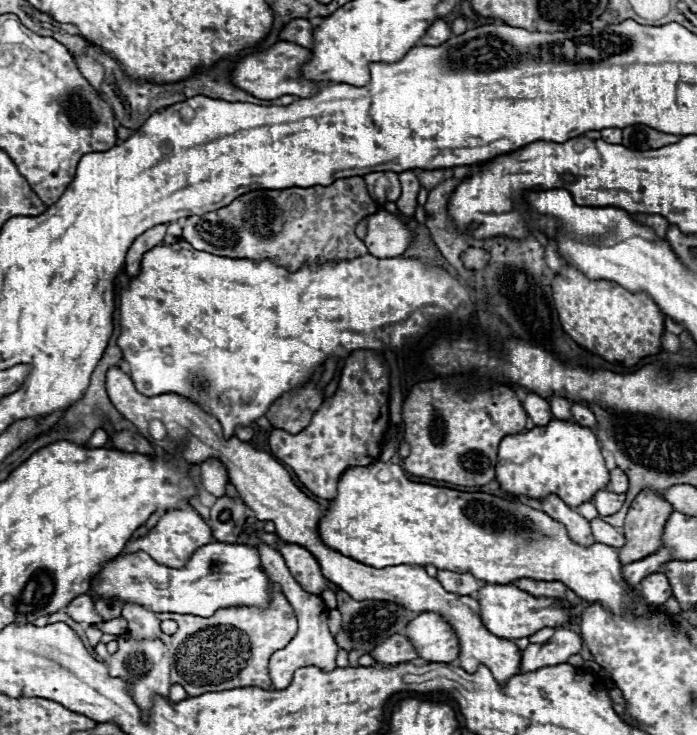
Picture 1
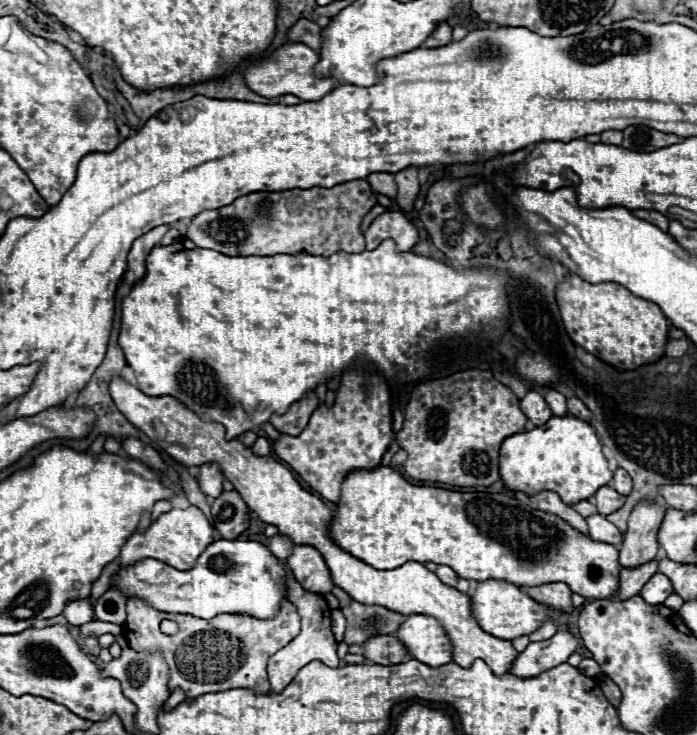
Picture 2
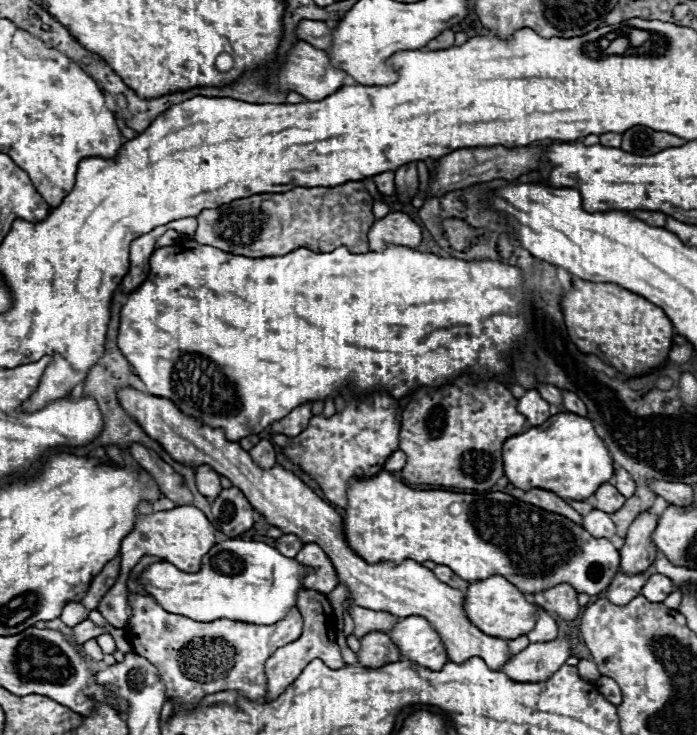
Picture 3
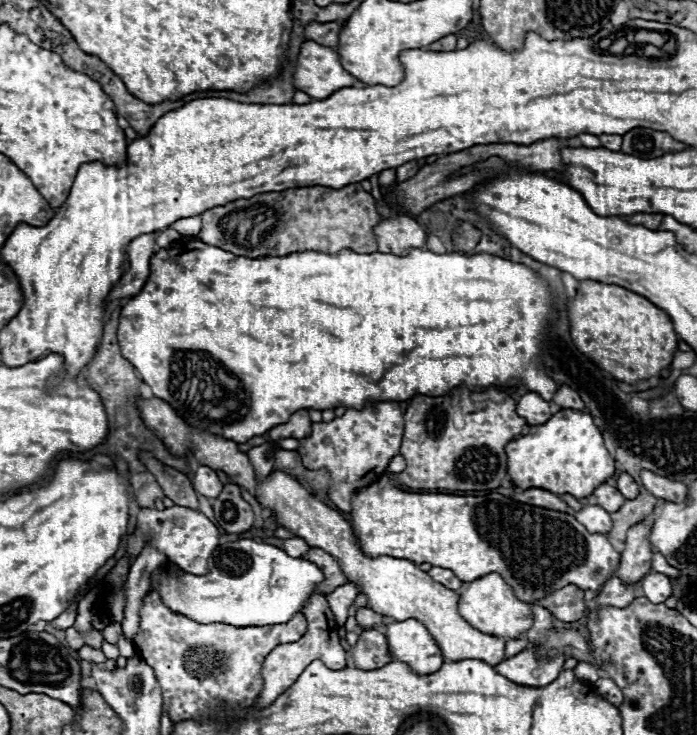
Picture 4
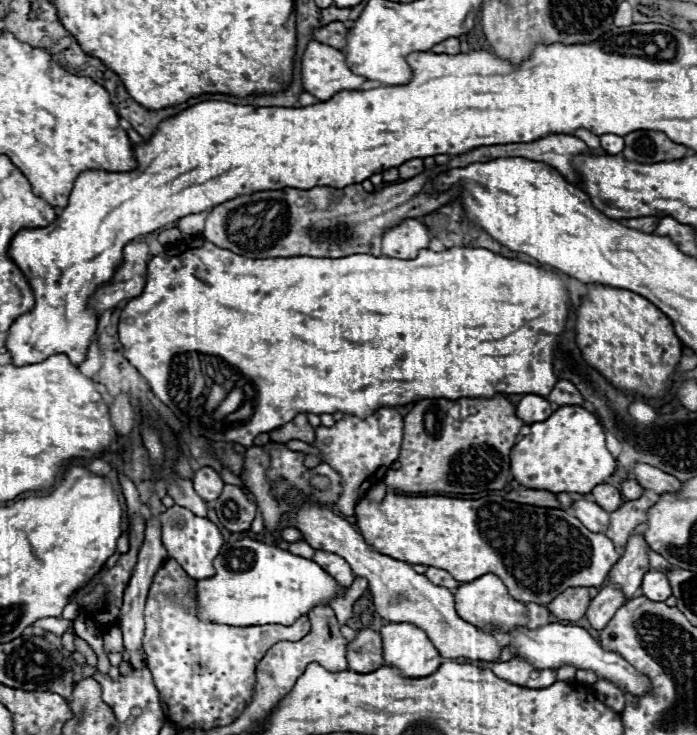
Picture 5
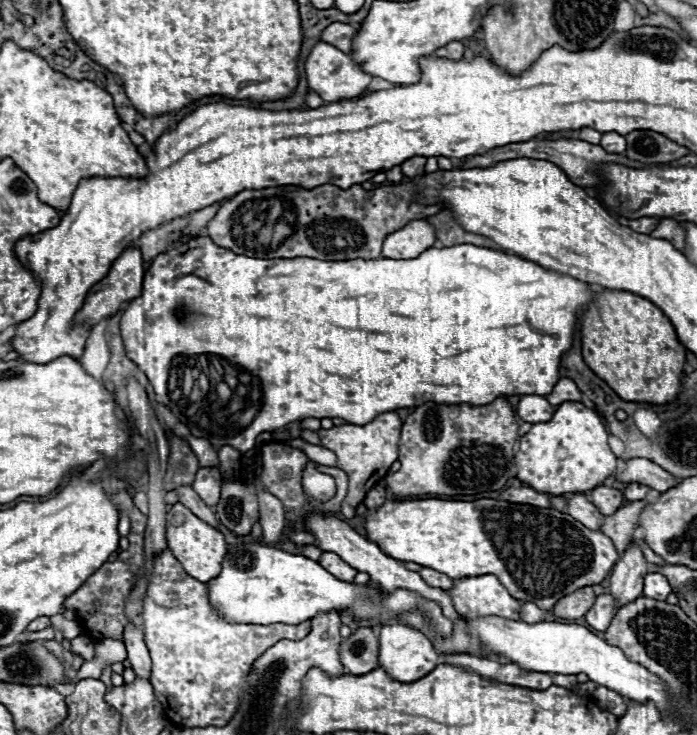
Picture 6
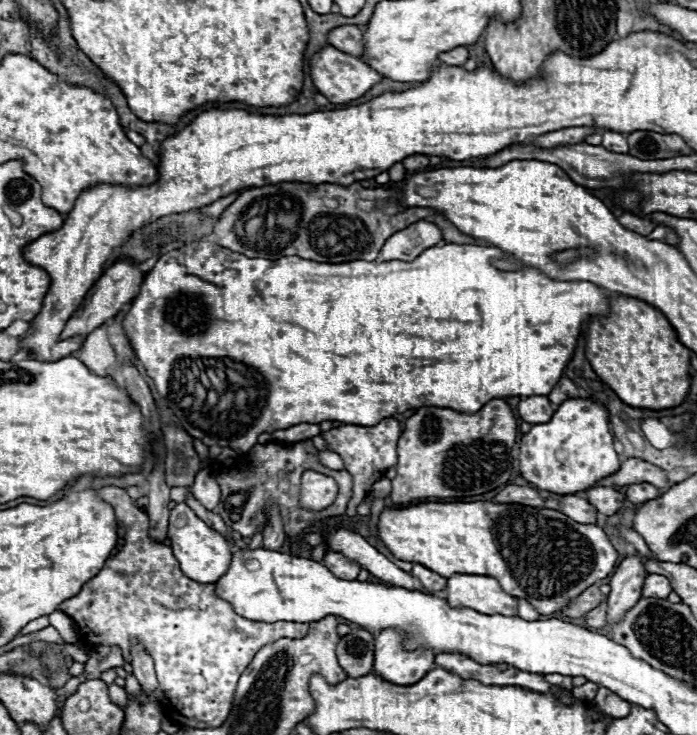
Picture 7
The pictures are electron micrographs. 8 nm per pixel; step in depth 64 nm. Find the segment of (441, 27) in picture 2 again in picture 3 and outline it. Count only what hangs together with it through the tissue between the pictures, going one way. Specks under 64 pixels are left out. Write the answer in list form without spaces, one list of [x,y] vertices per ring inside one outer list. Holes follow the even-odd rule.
[[[444,30],[440,32],[436,38],[432,38],[424,48],[426,50],[442,50],[442,48],[450,48],[454,44],[454,30]]]

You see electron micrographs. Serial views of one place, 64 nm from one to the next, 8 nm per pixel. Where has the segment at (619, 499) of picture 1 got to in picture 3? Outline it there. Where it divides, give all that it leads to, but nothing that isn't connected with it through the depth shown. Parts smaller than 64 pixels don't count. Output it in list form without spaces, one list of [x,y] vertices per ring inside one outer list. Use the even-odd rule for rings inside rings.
[[[602,484],[596,490],[594,496],[596,496],[596,508],[598,510],[606,510],[608,514],[612,514],[614,510],[618,510],[626,502],[626,498],[614,486],[610,486],[610,484]]]

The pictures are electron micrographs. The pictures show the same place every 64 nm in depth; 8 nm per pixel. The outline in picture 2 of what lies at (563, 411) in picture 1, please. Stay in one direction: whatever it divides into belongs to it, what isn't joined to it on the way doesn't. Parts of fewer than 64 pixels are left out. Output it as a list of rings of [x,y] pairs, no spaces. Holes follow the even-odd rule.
[[[544,390],[544,398],[548,402],[548,406],[552,408],[552,414],[554,416],[566,416],[568,410],[566,410],[566,396],[556,392],[556,390]]]

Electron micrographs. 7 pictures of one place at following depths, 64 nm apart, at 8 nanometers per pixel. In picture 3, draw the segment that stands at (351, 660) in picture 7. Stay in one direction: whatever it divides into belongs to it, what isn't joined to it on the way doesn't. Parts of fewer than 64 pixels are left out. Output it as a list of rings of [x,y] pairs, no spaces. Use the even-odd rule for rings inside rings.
[[[370,632],[360,640],[360,644],[362,646],[358,652],[358,660],[362,666],[378,668],[378,666],[386,666],[402,660],[396,644],[384,632]]]

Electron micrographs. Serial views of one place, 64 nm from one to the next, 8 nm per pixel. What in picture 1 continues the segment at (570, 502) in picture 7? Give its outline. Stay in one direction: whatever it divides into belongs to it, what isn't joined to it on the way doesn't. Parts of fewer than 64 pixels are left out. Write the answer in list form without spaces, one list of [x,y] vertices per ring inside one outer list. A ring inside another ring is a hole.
[[[600,518],[592,520],[592,522],[590,522],[590,526],[592,526],[592,534],[594,534],[596,542],[606,544],[606,546],[614,546],[614,548],[622,548],[622,546],[626,544],[624,534],[620,534],[620,530],[618,530],[618,528],[614,528],[614,526],[610,526],[610,524],[602,522]]]

